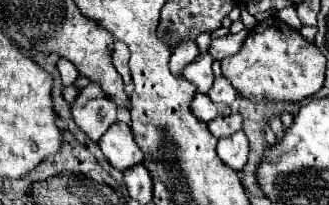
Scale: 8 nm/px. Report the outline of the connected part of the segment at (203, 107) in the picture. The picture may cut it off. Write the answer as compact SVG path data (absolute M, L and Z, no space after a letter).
M196 94L196 98L192 100L192 114L202 122L210 122L212 118L228 116L230 106L218 106L218 104L210 102L210 98L206 94Z

